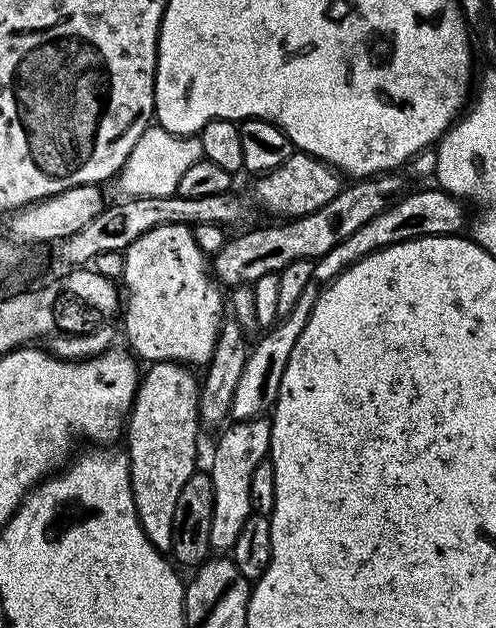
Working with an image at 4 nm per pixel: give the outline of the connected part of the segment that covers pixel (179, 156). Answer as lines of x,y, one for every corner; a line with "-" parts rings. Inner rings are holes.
156,123
140,135
136,147
122,164
122,172
116,178
116,184
123,189
127,198
131,197
172,197
178,192
180,175
188,171
198,161
203,160
200,139
192,137
178,137
174,133
164,131

